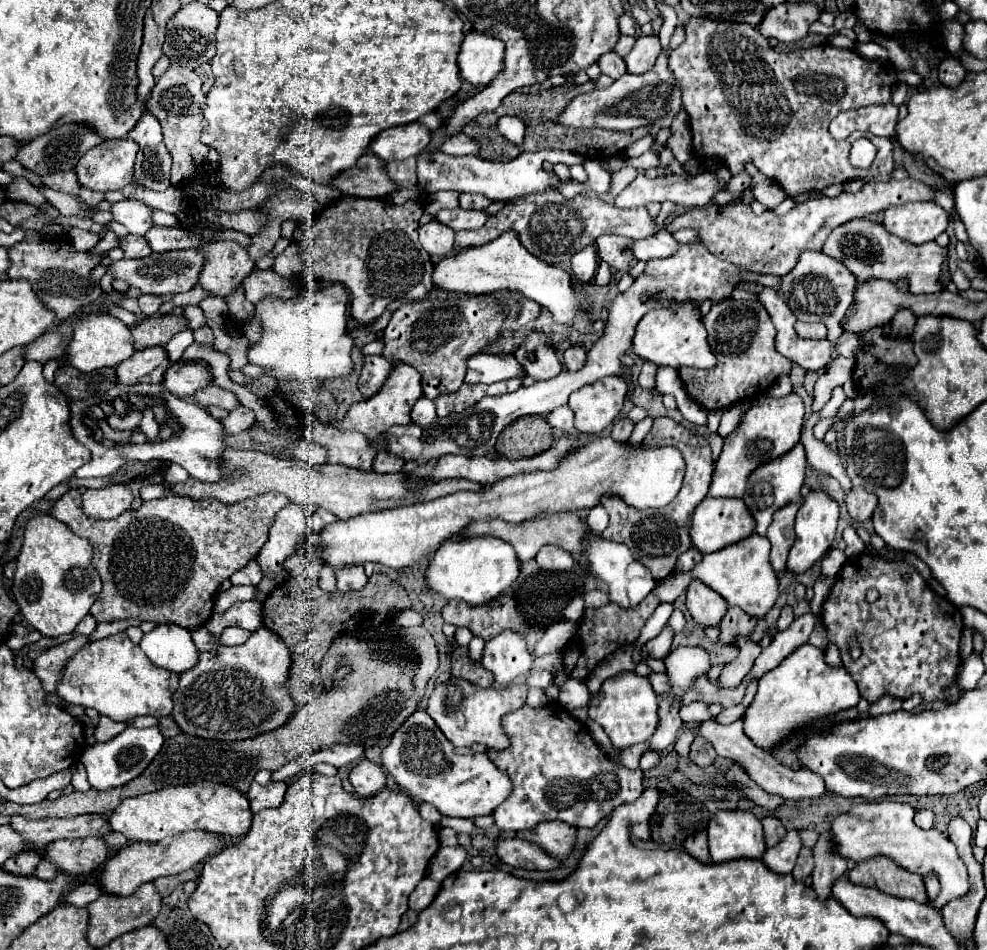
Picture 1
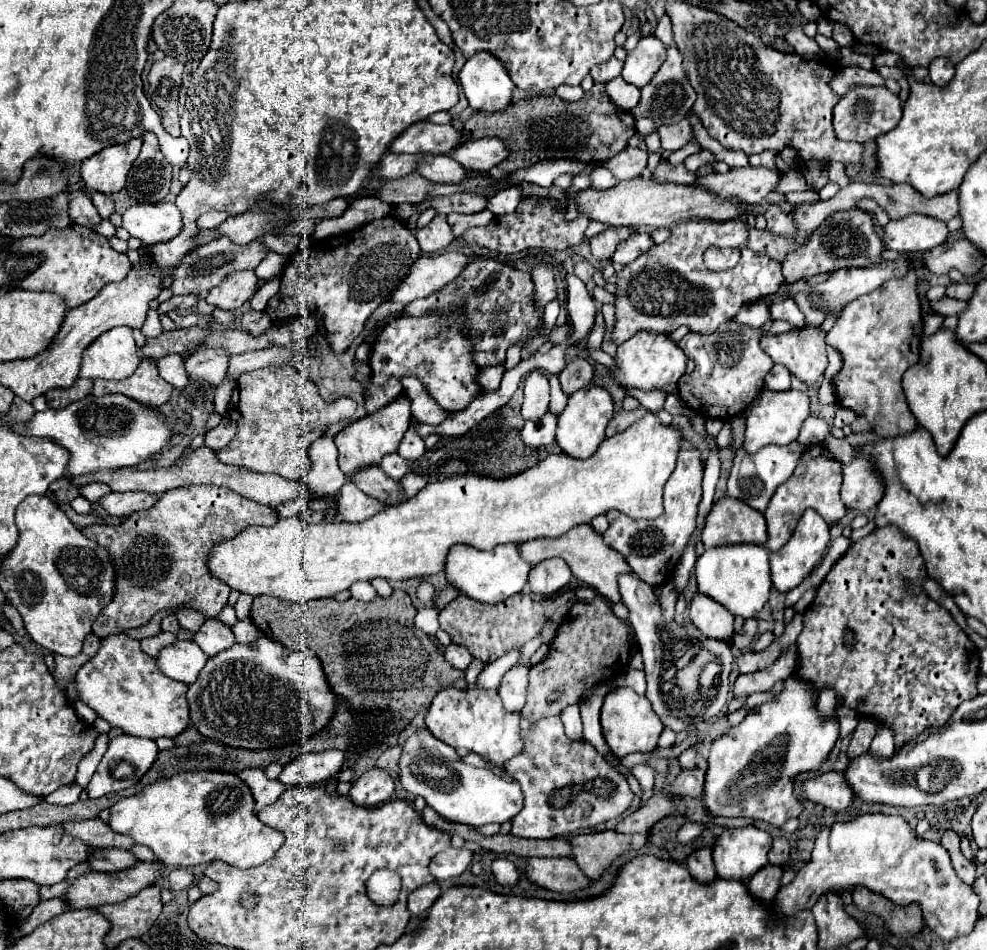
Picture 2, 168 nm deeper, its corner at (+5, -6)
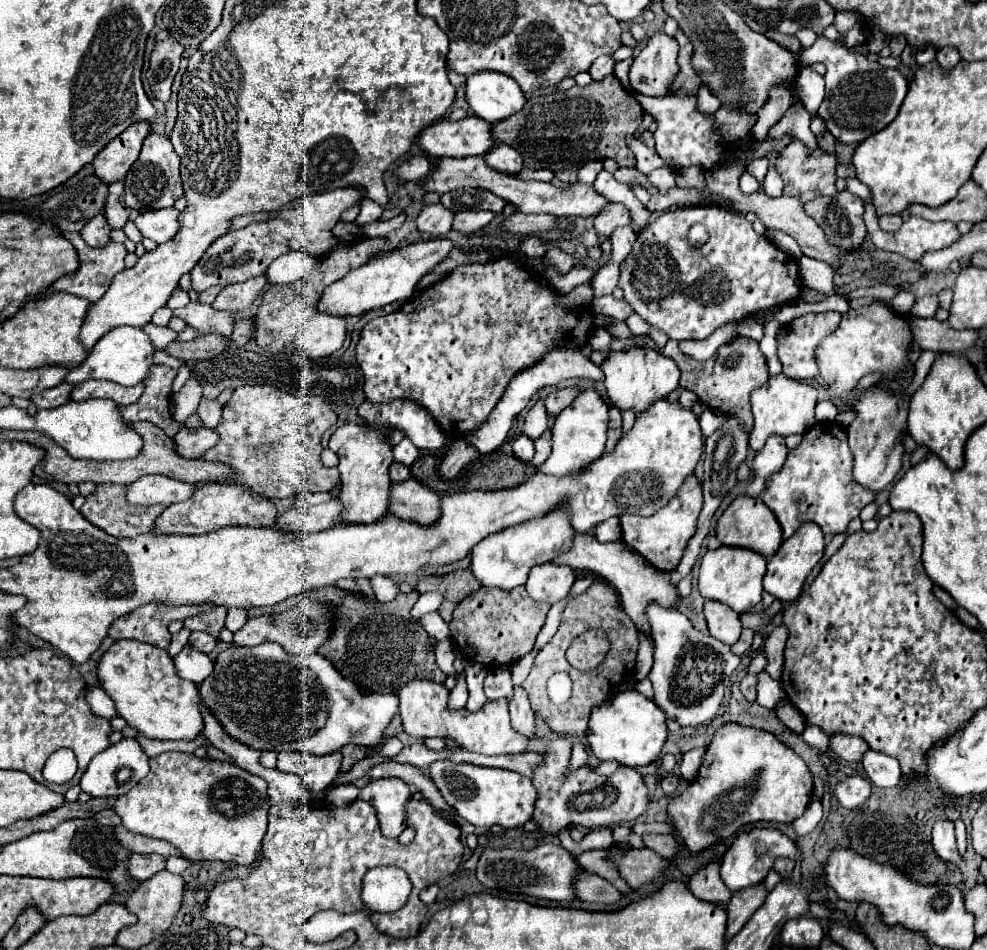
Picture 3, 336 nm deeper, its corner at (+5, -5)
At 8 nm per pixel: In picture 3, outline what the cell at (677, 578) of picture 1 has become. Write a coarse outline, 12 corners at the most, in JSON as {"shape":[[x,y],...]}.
{"shape":[[707,550],[703,598],[747,612],[761,602],[767,558],[749,550]]}

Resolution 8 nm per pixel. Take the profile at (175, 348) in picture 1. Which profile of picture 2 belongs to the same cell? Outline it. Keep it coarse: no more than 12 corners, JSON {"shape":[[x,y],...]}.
{"shape":[[181,355],[159,359],[159,375],[177,389],[189,383]]}

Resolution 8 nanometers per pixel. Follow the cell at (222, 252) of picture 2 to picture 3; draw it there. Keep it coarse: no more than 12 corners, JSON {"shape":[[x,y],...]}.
{"shape":[[277,218],[231,230],[191,270],[191,288],[265,274],[289,252],[293,228]]}

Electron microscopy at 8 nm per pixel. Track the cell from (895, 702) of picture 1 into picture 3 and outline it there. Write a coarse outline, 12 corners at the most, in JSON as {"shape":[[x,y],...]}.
{"shape":[[833,734],[829,746],[847,762],[869,750],[863,738]]}

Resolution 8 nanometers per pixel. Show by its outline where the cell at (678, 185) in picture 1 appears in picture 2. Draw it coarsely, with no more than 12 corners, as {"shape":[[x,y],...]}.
{"shape":[[741,167],[697,181],[721,197],[763,203],[781,173]]}

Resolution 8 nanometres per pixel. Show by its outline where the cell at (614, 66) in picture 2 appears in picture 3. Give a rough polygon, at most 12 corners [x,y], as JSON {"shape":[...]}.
{"shape":[[601,56],[593,62],[589,74],[593,80],[613,74],[615,60]]}

